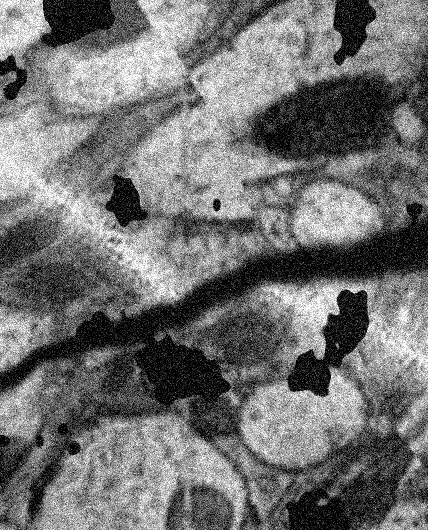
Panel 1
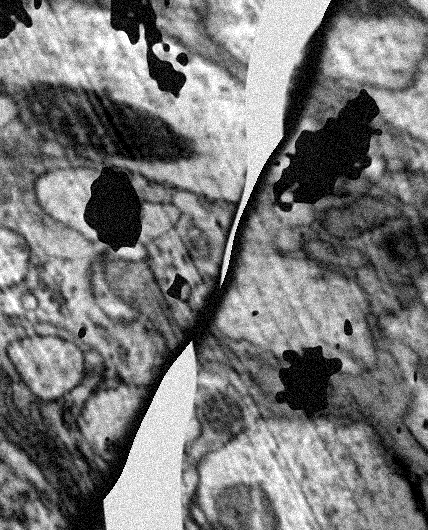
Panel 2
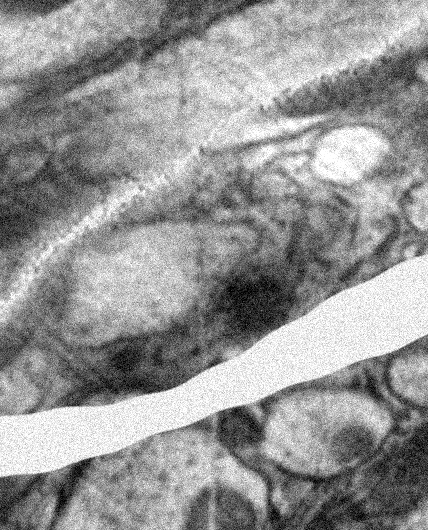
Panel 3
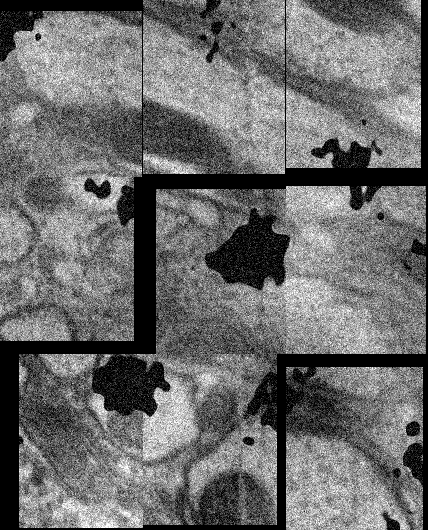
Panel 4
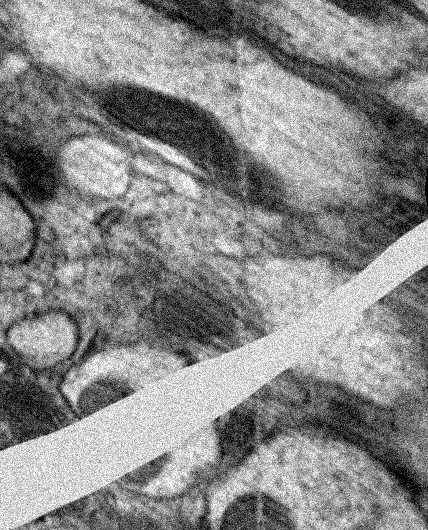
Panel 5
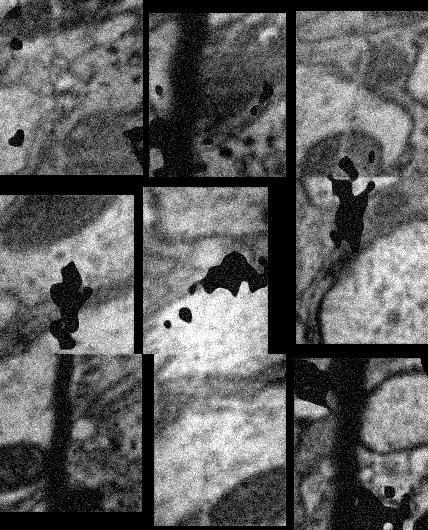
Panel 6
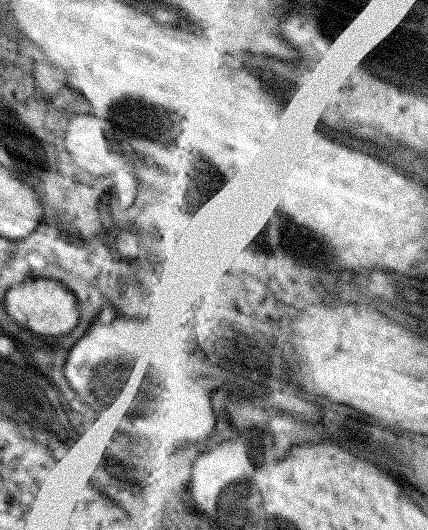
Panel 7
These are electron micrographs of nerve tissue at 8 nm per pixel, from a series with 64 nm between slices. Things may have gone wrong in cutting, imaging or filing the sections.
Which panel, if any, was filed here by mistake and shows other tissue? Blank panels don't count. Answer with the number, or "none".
none

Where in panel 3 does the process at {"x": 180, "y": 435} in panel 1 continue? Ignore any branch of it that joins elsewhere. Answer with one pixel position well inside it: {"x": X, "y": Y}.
{"x": 151, "y": 510}

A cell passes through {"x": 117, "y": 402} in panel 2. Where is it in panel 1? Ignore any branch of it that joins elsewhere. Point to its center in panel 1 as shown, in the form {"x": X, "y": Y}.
{"x": 287, "y": 426}

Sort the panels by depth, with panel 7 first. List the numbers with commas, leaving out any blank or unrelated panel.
7, 6, 5, 4, 3, 2, 1

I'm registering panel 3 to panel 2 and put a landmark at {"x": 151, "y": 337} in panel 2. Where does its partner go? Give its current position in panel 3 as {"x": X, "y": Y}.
{"x": 307, "y": 284}

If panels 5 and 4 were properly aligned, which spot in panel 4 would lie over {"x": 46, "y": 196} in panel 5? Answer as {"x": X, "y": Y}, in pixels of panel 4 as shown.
{"x": 49, "y": 205}

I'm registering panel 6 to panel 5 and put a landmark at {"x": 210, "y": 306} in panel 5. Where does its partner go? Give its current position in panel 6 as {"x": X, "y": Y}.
{"x": 92, "y": 149}

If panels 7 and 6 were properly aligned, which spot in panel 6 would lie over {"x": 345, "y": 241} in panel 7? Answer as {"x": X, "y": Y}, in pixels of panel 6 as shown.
{"x": 239, "y": 210}

